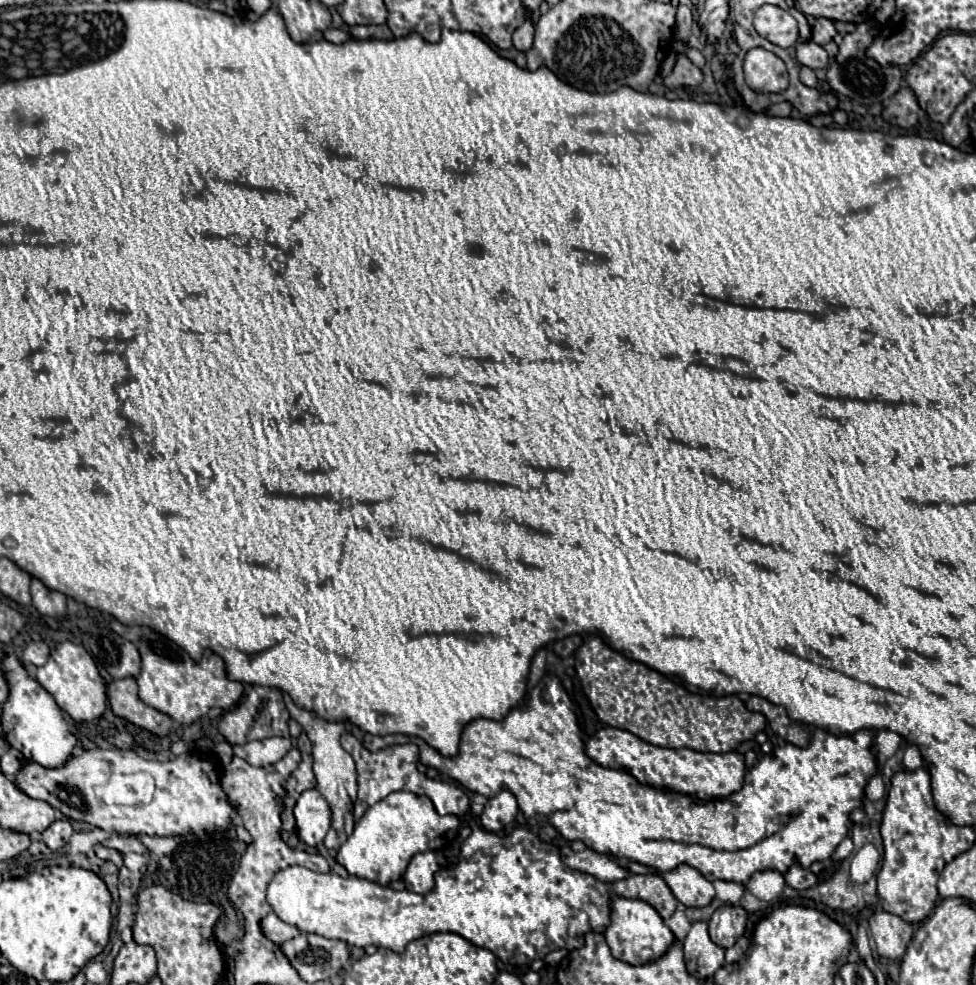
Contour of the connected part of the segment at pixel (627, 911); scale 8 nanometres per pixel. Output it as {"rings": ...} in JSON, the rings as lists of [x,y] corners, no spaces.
{"rings":[[[612,895],[610,925],[606,927],[604,937],[606,937],[606,943],[612,951],[612,955],[630,965],[642,963],[642,959],[640,959],[642,949],[646,949],[646,947],[652,949],[652,953],[654,953],[652,957],[658,959],[668,949],[668,945],[674,941],[674,933],[664,925],[662,917],[658,917],[658,913],[652,905],[646,905],[644,901],[638,901],[638,899],[624,899],[620,895]]]}

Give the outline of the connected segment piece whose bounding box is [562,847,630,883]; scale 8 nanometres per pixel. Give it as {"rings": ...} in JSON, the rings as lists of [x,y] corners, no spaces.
{"rings":[[[564,847],[562,861],[572,869],[578,869],[578,871],[598,877],[604,883],[616,883],[616,881],[622,881],[630,875],[630,871],[626,867],[612,861],[608,855],[596,853],[592,849],[584,849],[584,851],[576,853],[570,847]]]}

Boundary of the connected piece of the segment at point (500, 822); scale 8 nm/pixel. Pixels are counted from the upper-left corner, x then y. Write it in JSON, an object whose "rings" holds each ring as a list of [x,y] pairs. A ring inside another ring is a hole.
{"rings":[[[500,791],[484,805],[480,821],[486,831],[500,831],[514,821],[516,813],[518,813],[516,797],[510,791]]]}

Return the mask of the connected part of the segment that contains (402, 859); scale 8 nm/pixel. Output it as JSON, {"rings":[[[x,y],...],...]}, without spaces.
{"rings":[[[396,791],[372,805],[364,817],[356,823],[354,833],[338,849],[336,861],[346,867],[354,877],[364,877],[382,887],[388,887],[390,881],[402,879],[410,859],[422,851],[438,851],[450,843],[458,833],[458,817],[444,815],[440,817],[426,795],[416,795],[408,791]]]}

